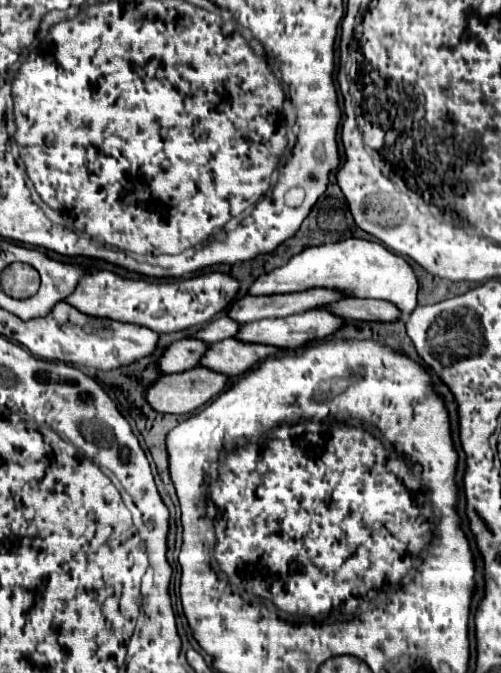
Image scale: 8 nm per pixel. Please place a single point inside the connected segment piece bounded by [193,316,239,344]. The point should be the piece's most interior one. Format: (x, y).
(222, 328)

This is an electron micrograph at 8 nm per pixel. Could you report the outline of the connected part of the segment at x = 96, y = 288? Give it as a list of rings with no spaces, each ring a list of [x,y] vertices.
[[[103,270],[103,272],[97,272],[97,274],[91,274],[91,276],[85,276],[79,284],[77,284],[77,288],[73,290],[73,294],[69,294],[67,296],[67,300],[63,300],[63,302],[67,302],[69,306],[75,306],[75,310],[79,310],[79,312],[83,312],[83,314],[89,314],[89,316],[97,316],[97,318],[111,318],[111,320],[119,320],[119,322],[127,322],[127,324],[137,324],[137,326],[145,326],[145,328],[151,328],[153,332],[179,332],[179,330],[187,330],[187,328],[201,328],[203,324],[207,324],[217,312],[221,312],[233,298],[235,298],[235,292],[237,292],[237,288],[239,288],[239,282],[233,278],[233,276],[227,276],[227,274],[219,274],[219,272],[211,272],[211,274],[203,274],[203,276],[193,276],[193,278],[189,278],[189,280],[179,280],[179,282],[159,282],[159,284],[149,284],[149,282],[145,282],[143,278],[123,278],[123,276],[117,276],[117,274],[113,274],[113,272],[109,272],[109,270]]]

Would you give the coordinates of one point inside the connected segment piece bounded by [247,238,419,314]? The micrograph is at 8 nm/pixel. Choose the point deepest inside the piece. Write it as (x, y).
(360, 269)

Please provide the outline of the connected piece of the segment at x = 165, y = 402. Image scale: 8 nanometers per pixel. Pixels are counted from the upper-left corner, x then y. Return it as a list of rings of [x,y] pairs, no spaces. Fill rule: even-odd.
[[[197,366],[181,374],[169,374],[169,376],[159,376],[149,388],[145,390],[145,400],[149,406],[159,412],[159,414],[189,414],[203,404],[207,404],[215,394],[219,394],[225,388],[227,376],[221,376],[209,368]]]

